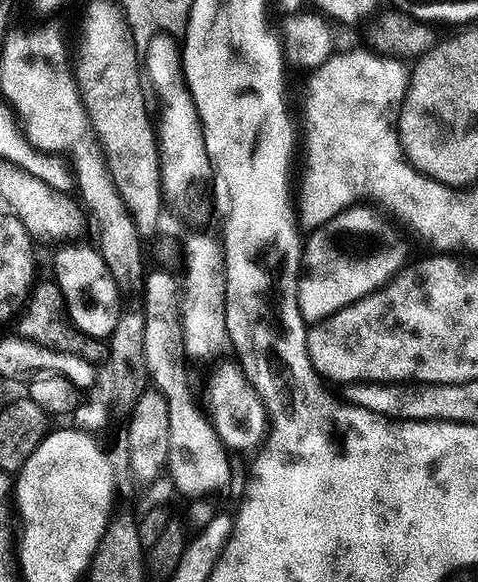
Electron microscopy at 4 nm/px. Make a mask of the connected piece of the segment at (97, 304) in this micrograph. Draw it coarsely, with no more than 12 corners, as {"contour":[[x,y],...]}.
{"contour":[[62,244],[53,281],[77,330],[109,339],[123,291],[93,245]]}

